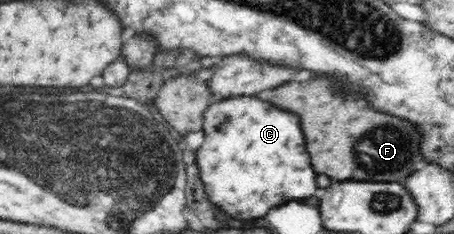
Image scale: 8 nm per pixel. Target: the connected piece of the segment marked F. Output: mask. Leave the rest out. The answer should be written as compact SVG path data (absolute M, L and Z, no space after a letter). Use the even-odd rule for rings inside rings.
M317 76L307 82L289 82L264 96L277 108L299 116L305 134L305 148L317 175L325 174L337 180L405 182L405 178L415 170L415 162L426 161L419 154L421 134L415 126L391 114L375 112L367 100L359 96L335 94L329 78Z

